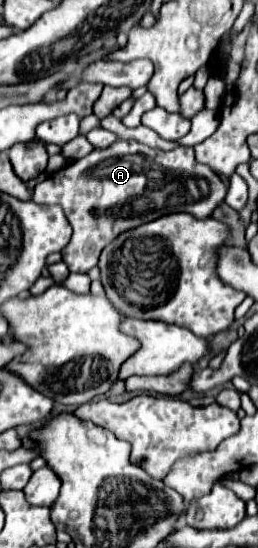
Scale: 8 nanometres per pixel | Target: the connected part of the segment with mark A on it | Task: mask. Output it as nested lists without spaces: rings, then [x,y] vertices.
[[[115,141],[105,149],[95,149],[37,183],[33,191],[35,203],[59,205],[73,227],[67,251],[63,249],[63,261],[73,273],[87,273],[95,267],[107,243],[123,231],[177,211],[207,219],[225,201],[225,195],[225,181],[195,159],[193,147],[161,151],[139,141]]]

